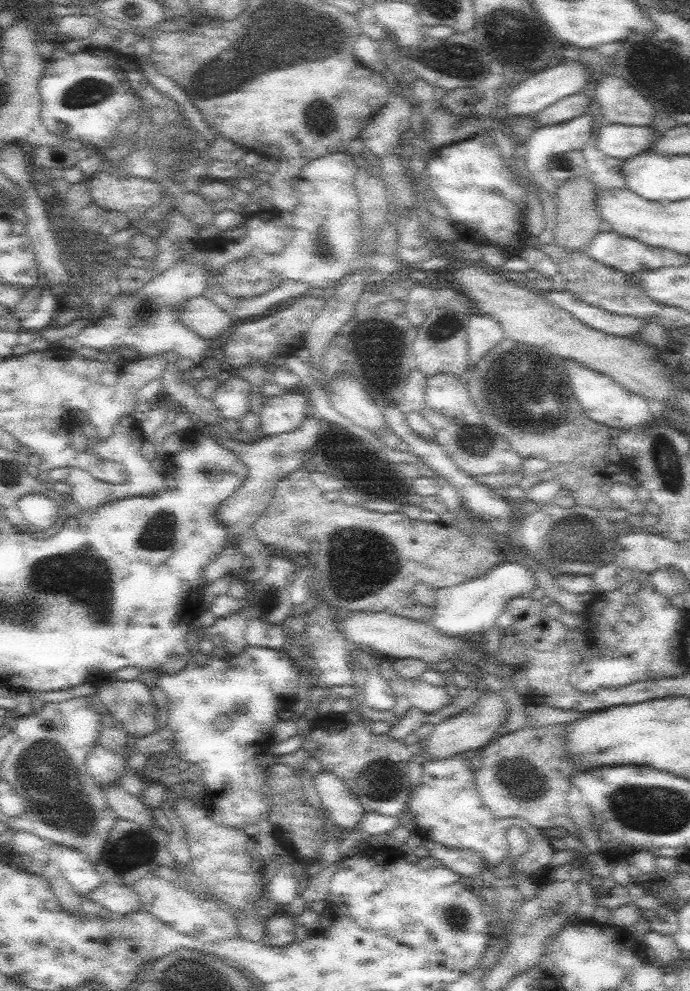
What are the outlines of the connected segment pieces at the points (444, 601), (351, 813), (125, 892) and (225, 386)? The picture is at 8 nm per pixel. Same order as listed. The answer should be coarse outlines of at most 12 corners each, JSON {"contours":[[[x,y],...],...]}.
{"contours":[[[508,559],[437,590],[428,621],[452,638],[485,637],[536,574]],[[322,767],[313,781],[331,820],[356,830],[366,810]],[[102,883],[84,897],[120,918],[143,909],[125,885]],[[225,373],[213,404],[224,419],[239,422],[251,410],[253,387]]]}

